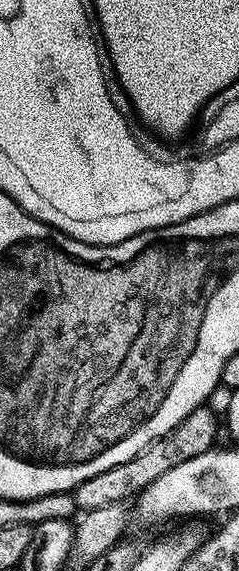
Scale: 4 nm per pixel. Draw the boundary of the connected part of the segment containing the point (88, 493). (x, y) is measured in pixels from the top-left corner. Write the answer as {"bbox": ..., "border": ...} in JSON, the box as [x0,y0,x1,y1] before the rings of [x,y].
{"bbox":[74,405,217,511],"border":[[[207,405],[198,407],[190,412],[190,416],[186,416],[186,420],[166,432],[166,436],[154,440],[149,446],[142,448],[138,456],[126,460],[126,464],[118,464],[106,472],[98,472],[98,476],[90,476],[90,480],[78,484],[74,491],[77,507],[81,511],[93,510],[103,508],[105,504],[126,500],[130,494],[137,495],[145,487],[154,484],[154,480],[170,472],[170,468],[178,468],[178,464],[183,464],[185,460],[194,460],[194,456],[202,456],[202,452],[213,449],[217,445],[216,418],[208,409]]]}

